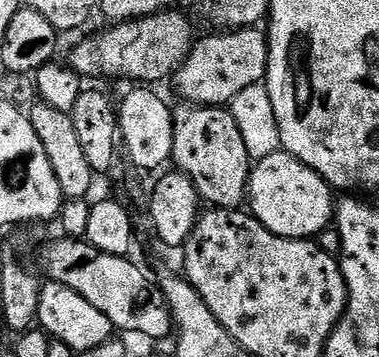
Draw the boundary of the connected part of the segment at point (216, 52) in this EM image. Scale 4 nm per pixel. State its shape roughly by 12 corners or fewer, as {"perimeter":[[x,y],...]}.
{"perimeter":[[264,29],[217,32],[177,70],[177,94],[228,107],[269,66]]}

